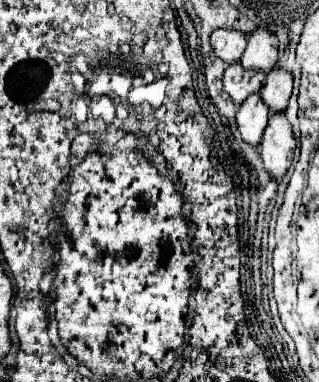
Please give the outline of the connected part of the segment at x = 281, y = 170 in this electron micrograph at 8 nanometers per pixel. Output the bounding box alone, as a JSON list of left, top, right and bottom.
[260,114,296,182]

